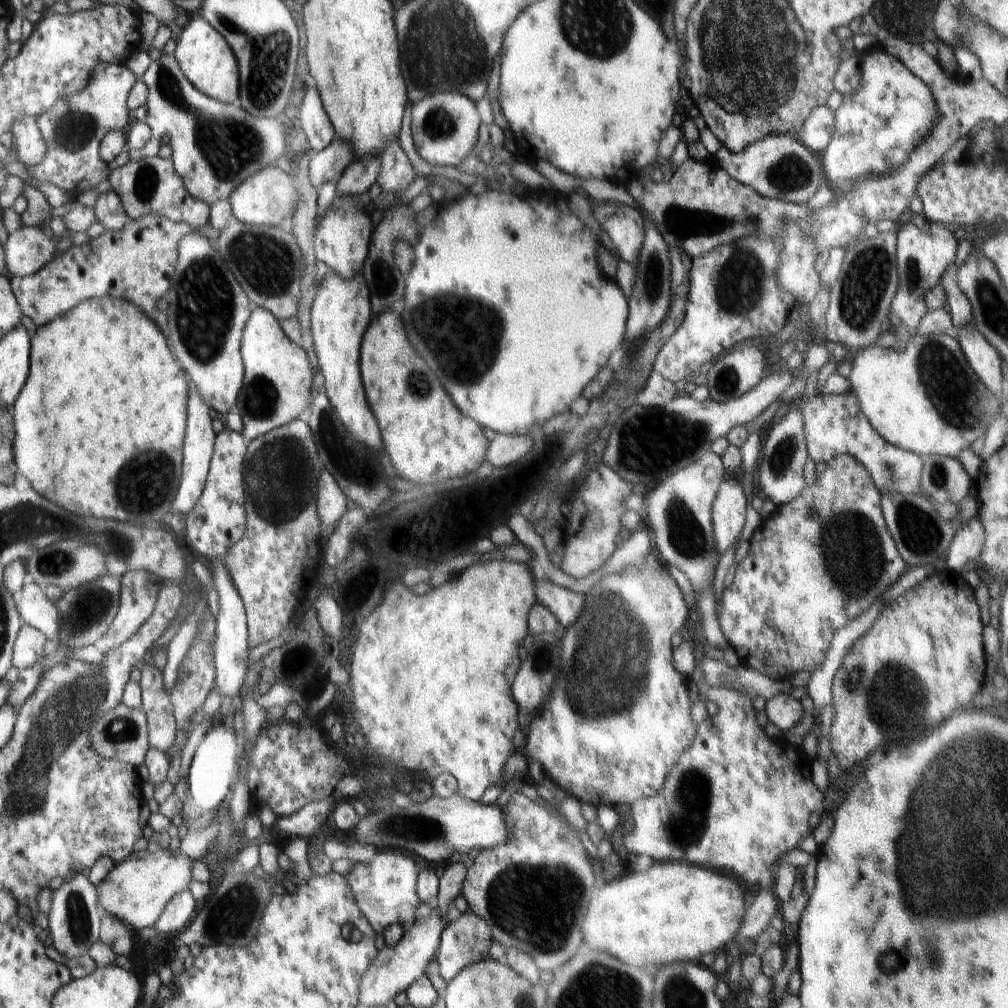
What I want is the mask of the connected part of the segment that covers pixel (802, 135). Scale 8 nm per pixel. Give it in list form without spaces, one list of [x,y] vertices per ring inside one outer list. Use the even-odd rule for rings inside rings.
[[[827,105],[814,108],[797,131],[797,139],[810,152],[820,155],[820,152],[828,146],[828,142],[830,142],[830,138],[834,134],[833,116],[833,111]]]

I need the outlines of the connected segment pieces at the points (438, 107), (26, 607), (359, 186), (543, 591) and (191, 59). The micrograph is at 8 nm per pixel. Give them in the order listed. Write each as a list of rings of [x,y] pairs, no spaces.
[[[455,92],[434,94],[418,100],[412,107],[411,114],[412,138],[416,152],[428,164],[458,167],[474,148],[481,119],[474,102],[468,96]]]
[[[24,582],[17,611],[22,623],[36,628],[48,640],[56,640],[62,630],[62,616],[48,600],[45,590],[32,582]]]
[[[379,156],[355,158],[337,181],[337,195],[360,196],[369,191],[372,184],[376,182],[376,178],[378,178],[380,163],[381,157]]]
[[[548,580],[536,584],[536,596],[556,617],[560,630],[562,630],[562,626],[566,630],[568,630],[568,626],[574,626],[584,608],[582,594],[570,592],[570,590],[566,590],[566,587],[560,587],[553,582],[550,584]]]
[[[191,15],[178,38],[173,55],[183,76],[202,94],[218,102],[237,104],[239,99],[238,62],[228,45],[212,26],[198,15]]]

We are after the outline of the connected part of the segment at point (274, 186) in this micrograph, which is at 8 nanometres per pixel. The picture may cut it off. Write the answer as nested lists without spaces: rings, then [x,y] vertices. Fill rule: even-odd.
[[[266,166],[264,170],[256,172],[254,176],[240,182],[230,192],[229,202],[231,212],[241,222],[247,224],[258,224],[262,226],[276,226],[286,224],[292,219],[296,209],[296,188],[293,185],[292,174],[286,174],[284,170],[273,166]]]

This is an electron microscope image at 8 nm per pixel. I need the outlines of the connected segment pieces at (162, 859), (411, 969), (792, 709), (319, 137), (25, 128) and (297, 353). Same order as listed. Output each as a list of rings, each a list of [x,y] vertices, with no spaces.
[[[170,849],[157,850],[156,852],[146,851],[141,855],[134,855],[120,862],[108,872],[108,877],[99,885],[100,886],[100,908],[104,908],[105,912],[114,914],[116,918],[120,918],[126,926],[138,931],[143,928],[152,927],[154,922],[160,918],[164,906],[168,902],[184,890],[189,888],[192,878],[192,860],[188,856],[184,856],[180,850],[175,853]]]
[[[434,913],[422,923],[414,922],[404,929],[402,939],[395,946],[384,946],[377,952],[376,959],[366,970],[360,982],[359,1004],[365,1006],[386,1007],[396,994],[405,992],[420,976],[427,972],[427,967],[434,960],[441,933],[444,932],[444,918],[440,913]]]
[[[780,693],[766,702],[765,713],[770,722],[776,724],[785,733],[801,722],[803,706],[796,693],[790,695]]]
[[[308,88],[304,96],[304,102],[300,106],[300,124],[308,136],[306,146],[312,153],[322,151],[336,139],[336,130],[330,124],[316,88]]]
[[[25,115],[12,126],[11,132],[16,137],[17,145],[13,149],[16,160],[25,166],[40,164],[46,154],[46,144],[40,136],[36,119]]]
[[[256,308],[250,312],[250,318],[242,330],[240,356],[244,380],[234,410],[244,424],[242,436],[252,441],[292,420],[306,417],[312,401],[312,368],[304,350],[287,338],[280,321],[268,310]]]

